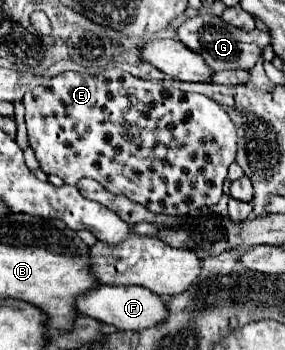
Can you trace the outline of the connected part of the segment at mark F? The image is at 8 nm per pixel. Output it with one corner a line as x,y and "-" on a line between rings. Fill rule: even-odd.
99,285
97,289
91,289
89,293
81,295
77,299
77,309
81,315
93,317
105,325
113,325
117,329
131,329
141,331
147,327
153,327
161,321
165,321
165,301
157,293
149,293
145,287
111,287
111,285

